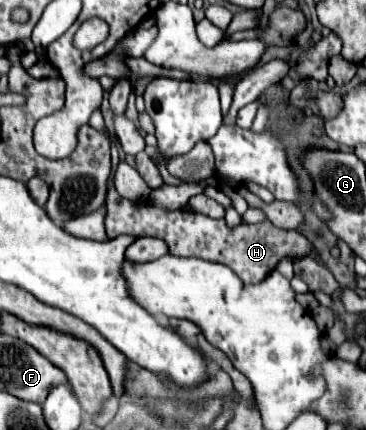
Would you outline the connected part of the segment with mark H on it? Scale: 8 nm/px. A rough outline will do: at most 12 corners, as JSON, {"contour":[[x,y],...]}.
{"contour":[[107,192],[105,228],[163,238],[169,254],[257,284],[313,246],[271,222],[225,220]]}

